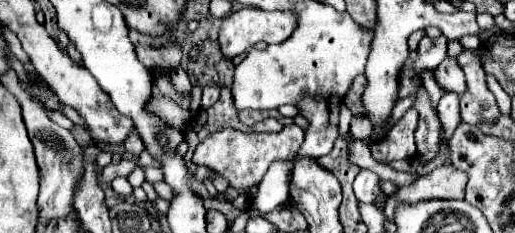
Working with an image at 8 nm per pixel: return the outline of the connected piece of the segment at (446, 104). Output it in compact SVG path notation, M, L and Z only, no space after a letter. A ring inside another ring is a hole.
M444 93L438 103L438 117L444 131L444 141L448 141L462 123L458 109L460 109L460 97L456 93Z

